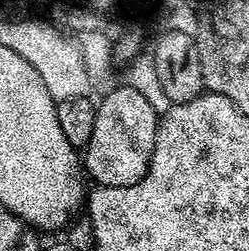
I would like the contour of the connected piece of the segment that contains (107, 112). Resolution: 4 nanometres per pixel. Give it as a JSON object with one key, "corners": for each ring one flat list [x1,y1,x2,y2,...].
{"corners":[[122,83,103,101,97,102,96,123,92,139,84,150,84,169,98,180,99,186,128,187,140,183,150,169,150,160,156,147,156,131,160,116,139,91]]}

